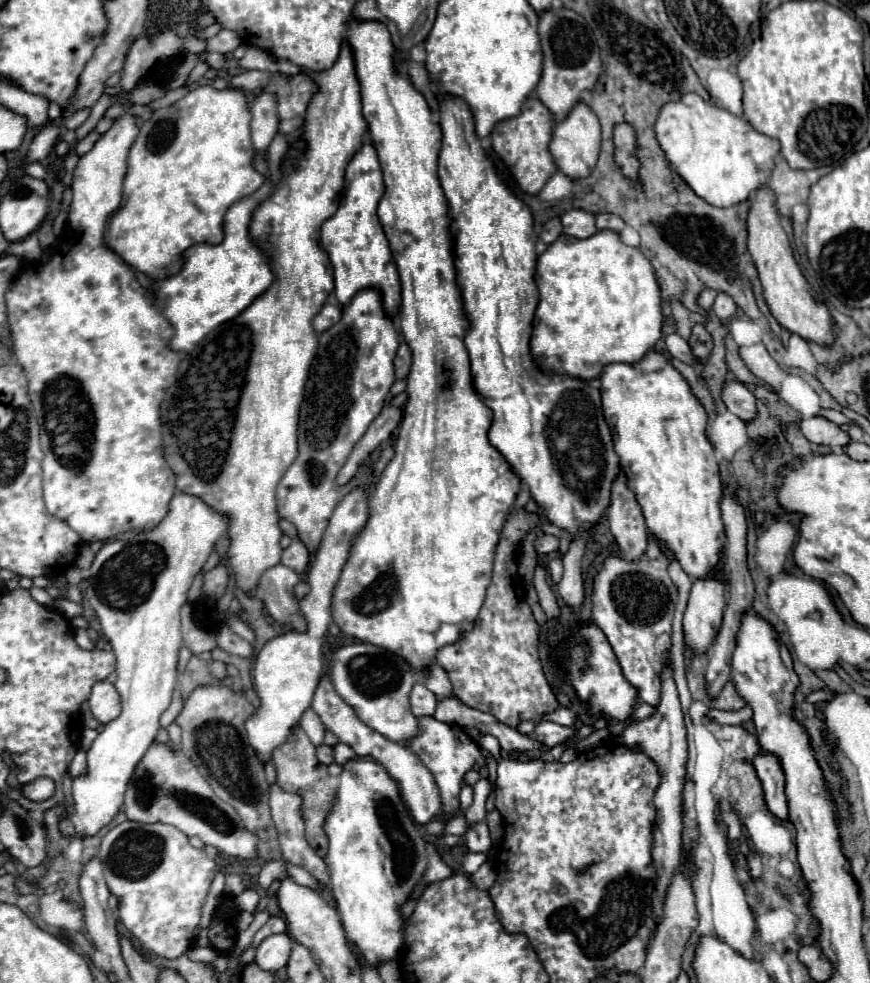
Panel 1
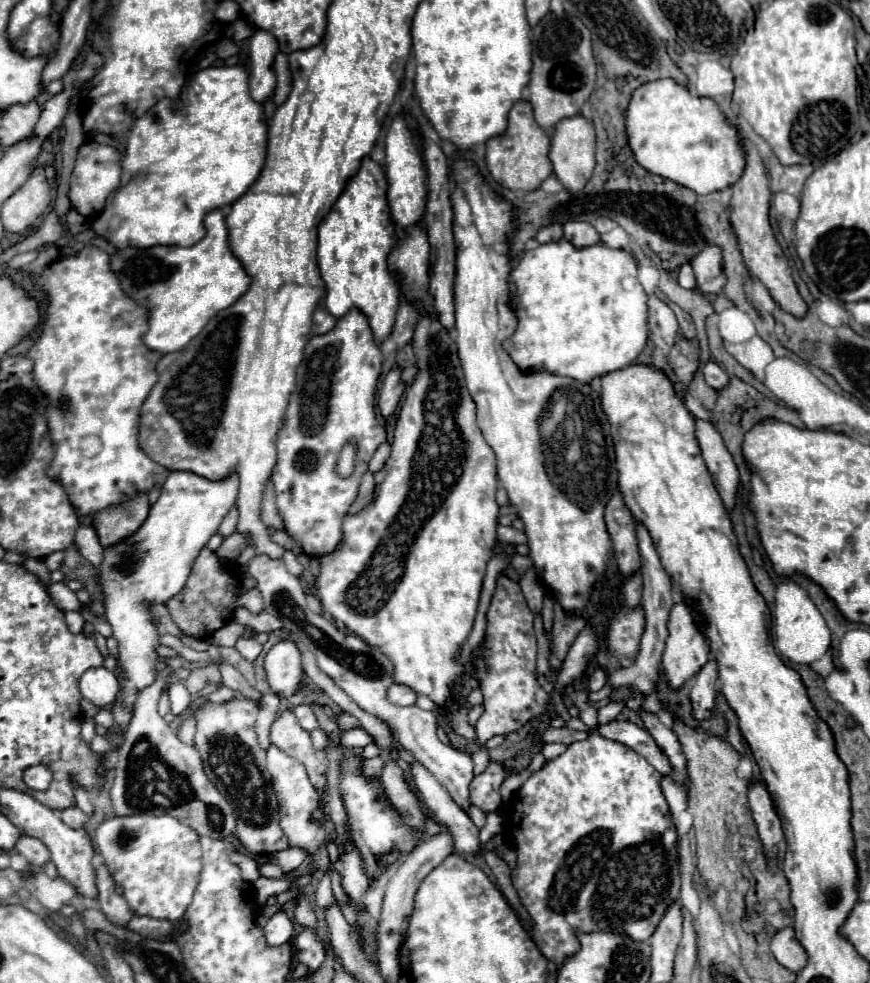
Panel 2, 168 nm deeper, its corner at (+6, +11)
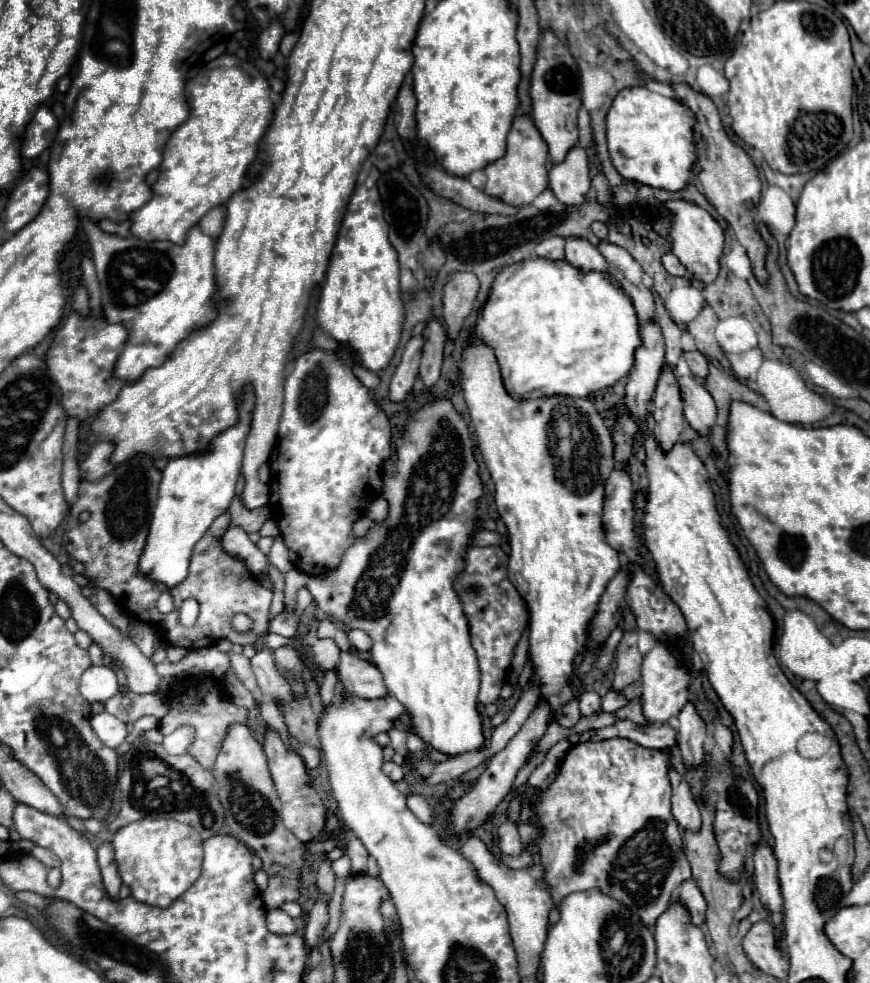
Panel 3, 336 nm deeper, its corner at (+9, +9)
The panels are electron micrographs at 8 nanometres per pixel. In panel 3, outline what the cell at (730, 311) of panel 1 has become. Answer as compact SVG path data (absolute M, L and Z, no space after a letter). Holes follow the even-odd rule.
M667 202L665 208L673 208L673 254L681 260L693 280L699 284L711 284L719 276L719 260L723 256L723 230L703 208L687 202Z

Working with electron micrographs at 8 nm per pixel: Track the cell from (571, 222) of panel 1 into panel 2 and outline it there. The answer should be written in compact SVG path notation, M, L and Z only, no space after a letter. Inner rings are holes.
M566 222L564 224L564 238L574 248L588 248L592 244L600 244L600 234L588 222Z

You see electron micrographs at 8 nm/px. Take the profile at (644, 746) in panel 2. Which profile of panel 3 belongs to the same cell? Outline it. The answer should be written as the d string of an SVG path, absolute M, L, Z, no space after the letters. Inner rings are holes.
M669 768L669 780L673 786L671 804L673 804L673 816L675 816L677 824L681 828L699 830L701 814L699 814L699 808L695 804L691 790L689 790L689 784L683 780L683 776L675 768Z

